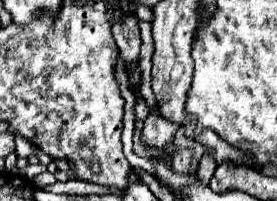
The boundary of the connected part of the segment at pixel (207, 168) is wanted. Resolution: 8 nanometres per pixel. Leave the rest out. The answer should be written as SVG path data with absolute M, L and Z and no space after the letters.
M201 157L199 169L197 169L199 179L201 179L203 183L209 183L209 179L211 179L213 173L215 173L215 167L217 167L217 165L213 165L213 161L209 161L209 157Z

